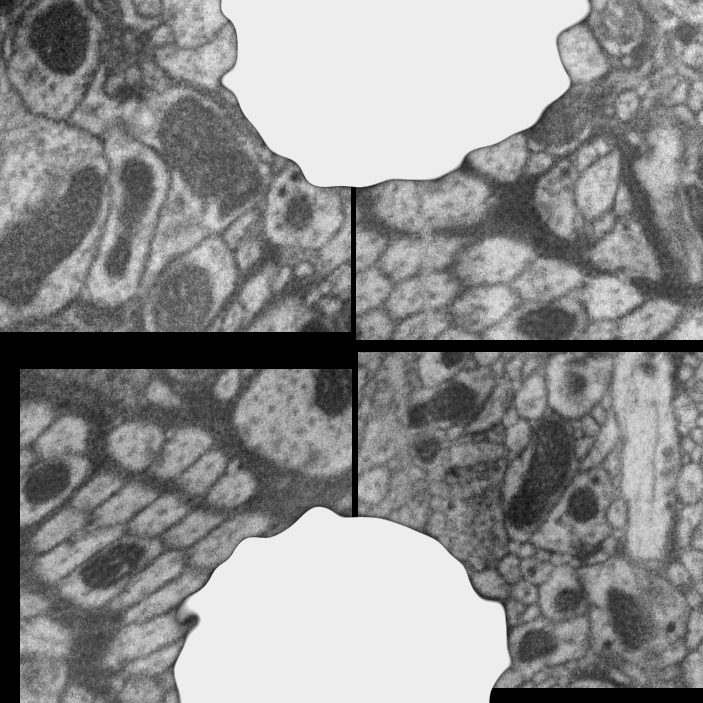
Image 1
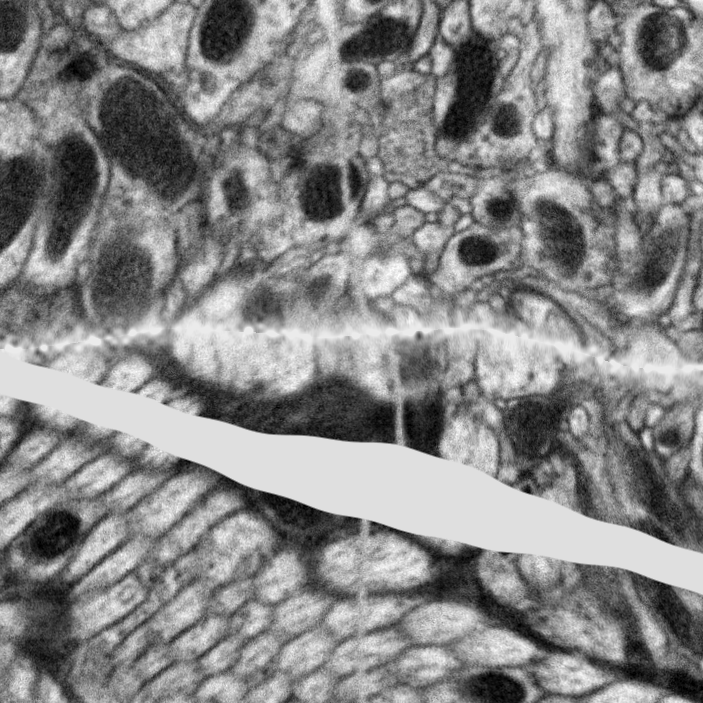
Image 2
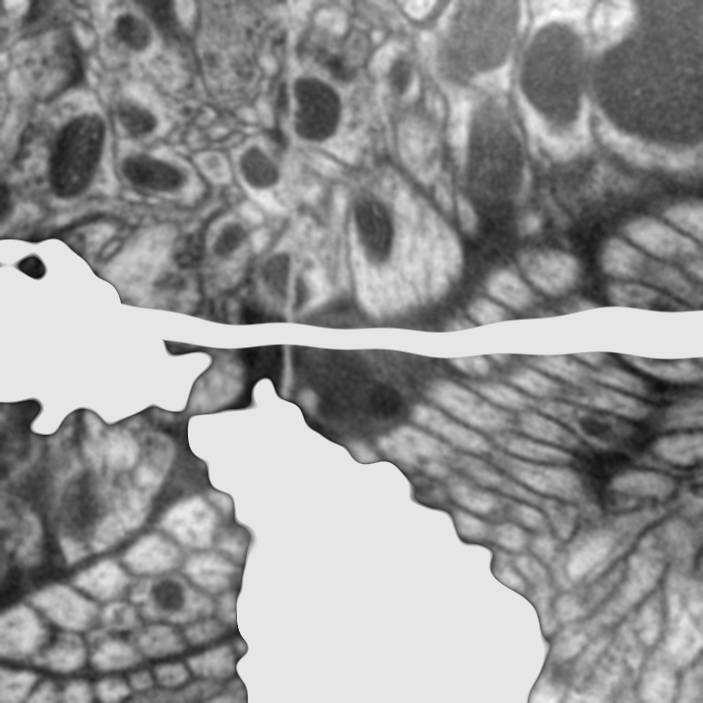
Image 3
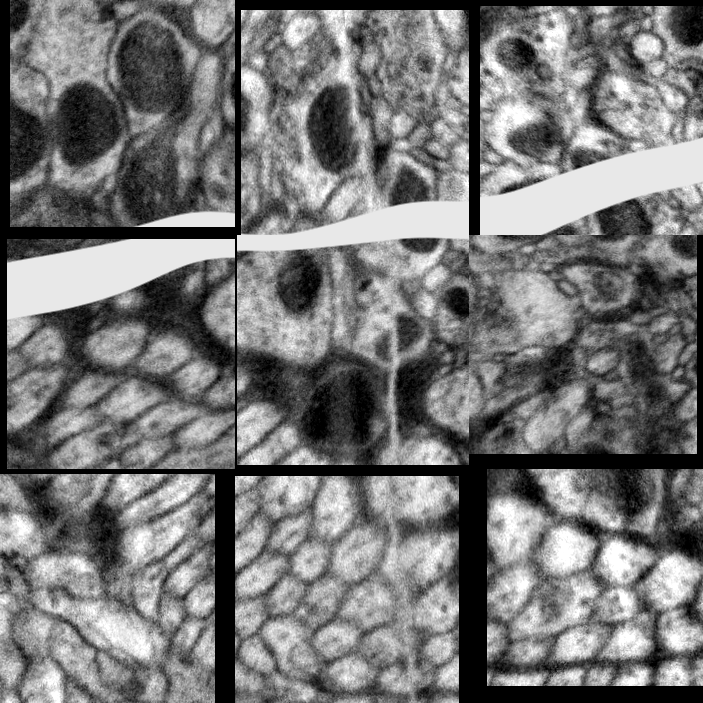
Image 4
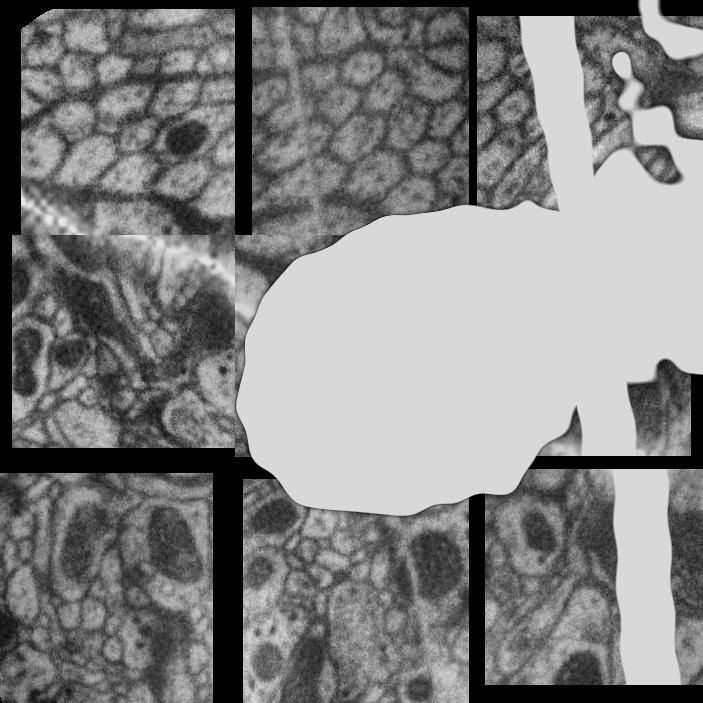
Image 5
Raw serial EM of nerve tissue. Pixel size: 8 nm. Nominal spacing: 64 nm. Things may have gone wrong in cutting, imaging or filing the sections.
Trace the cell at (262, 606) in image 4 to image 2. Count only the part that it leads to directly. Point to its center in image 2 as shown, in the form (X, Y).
(177, 677)

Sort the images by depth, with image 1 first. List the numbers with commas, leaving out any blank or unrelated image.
1, 2, 5, 3, 4

